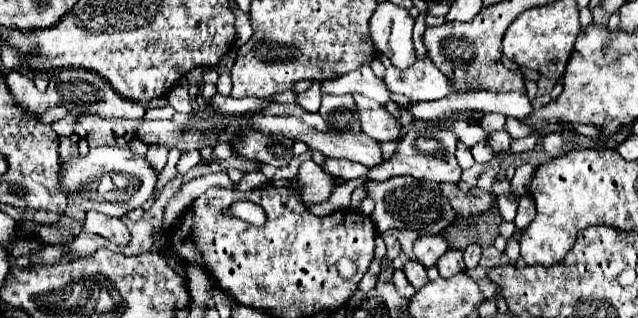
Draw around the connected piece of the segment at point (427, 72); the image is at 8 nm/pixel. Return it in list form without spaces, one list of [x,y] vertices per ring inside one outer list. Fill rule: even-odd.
[[[428,55],[416,59],[416,63],[406,71],[388,67],[382,81],[386,83],[388,91],[406,95],[412,103],[436,101],[448,95],[458,95],[458,91],[450,89],[450,83],[446,83],[446,77],[434,67]]]

